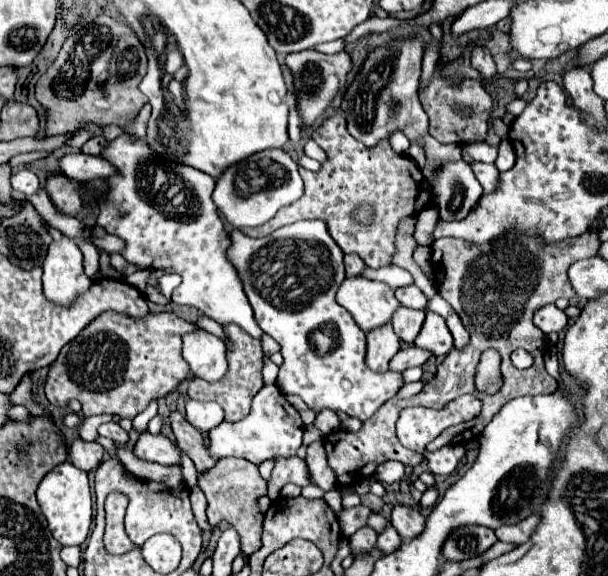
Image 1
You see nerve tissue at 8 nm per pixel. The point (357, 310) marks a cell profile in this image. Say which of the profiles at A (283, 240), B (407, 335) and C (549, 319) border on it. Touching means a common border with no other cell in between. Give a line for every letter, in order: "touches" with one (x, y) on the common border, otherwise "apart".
A: touches (346, 309)
B: touches (393, 313)
C: apart

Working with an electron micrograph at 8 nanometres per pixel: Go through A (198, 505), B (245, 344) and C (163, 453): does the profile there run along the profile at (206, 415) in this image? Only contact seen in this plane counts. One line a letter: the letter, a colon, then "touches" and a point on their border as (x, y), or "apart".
A: apart
B: touches (209, 400)
C: apart

